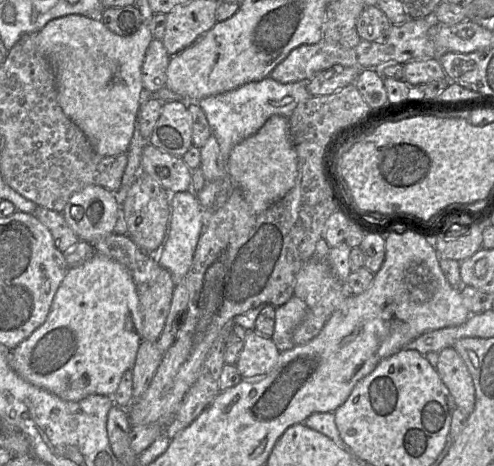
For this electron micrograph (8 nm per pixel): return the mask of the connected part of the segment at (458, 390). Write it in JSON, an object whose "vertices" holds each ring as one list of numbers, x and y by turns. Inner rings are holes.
{"vertices":[[453,348,439,353,436,370,448,388,457,408,470,414,475,406,475,388,468,368]]}

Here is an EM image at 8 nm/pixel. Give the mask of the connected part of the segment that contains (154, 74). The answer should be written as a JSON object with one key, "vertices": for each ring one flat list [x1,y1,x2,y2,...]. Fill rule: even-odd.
{"vertices":[[153,38,142,65,142,83,145,91,154,94,166,86,166,71,170,58,162,40]]}

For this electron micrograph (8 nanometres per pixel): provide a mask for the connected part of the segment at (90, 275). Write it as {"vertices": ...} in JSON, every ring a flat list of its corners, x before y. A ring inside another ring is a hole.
{"vertices":[[96,252,89,260,83,264,68,269,63,281,56,291,45,322,40,327,38,327,28,338,23,340,15,349,11,350,10,366,19,376,21,376,26,381,35,386,43,388,66,401,80,401,85,397,93,394,113,397,125,371,132,369,141,341,142,313,140,310,136,285,130,272,124,265]]}

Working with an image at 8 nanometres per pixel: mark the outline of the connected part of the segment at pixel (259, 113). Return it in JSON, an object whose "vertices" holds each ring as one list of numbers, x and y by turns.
{"vertices":[[270,76,255,82,246,83,234,90,209,96,197,101,206,115,212,135,216,137,222,158,228,161,232,149,255,134,272,115,289,119,299,103,308,100,307,81,283,84]]}

